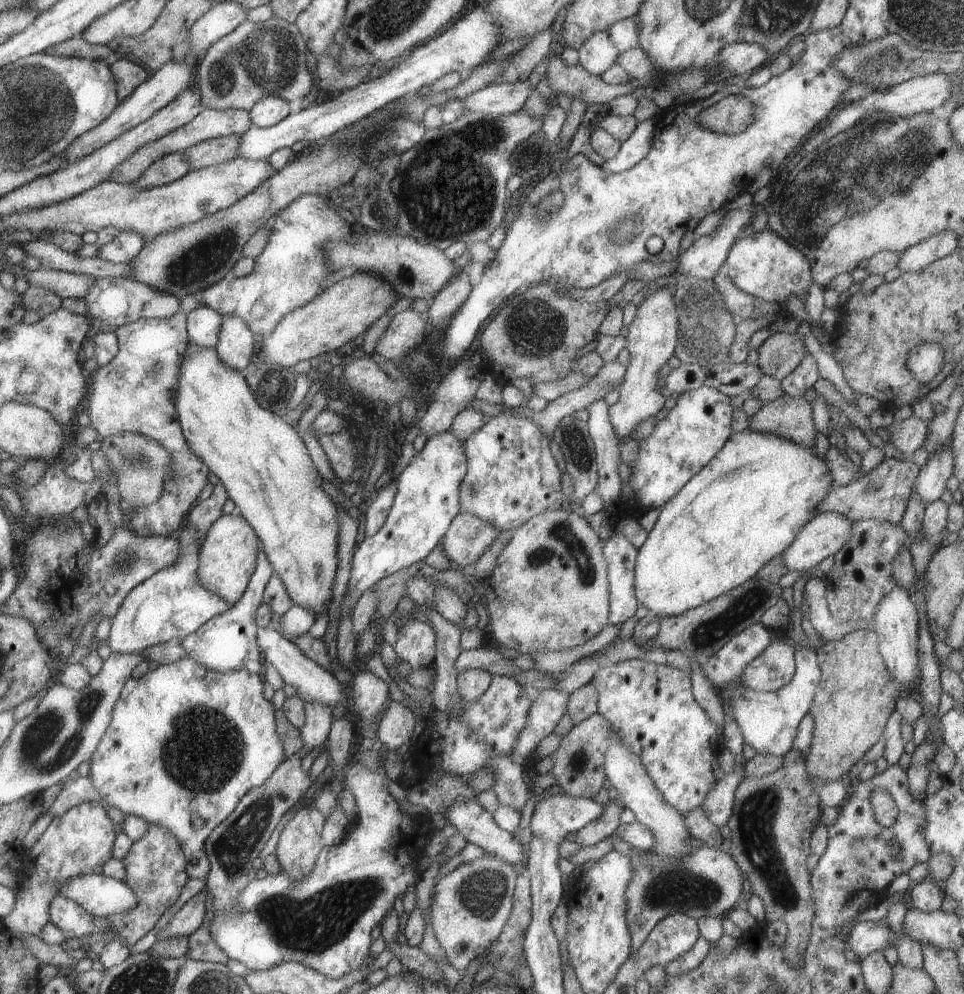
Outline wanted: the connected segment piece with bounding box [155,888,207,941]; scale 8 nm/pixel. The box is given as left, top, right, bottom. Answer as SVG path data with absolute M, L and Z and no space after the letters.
M201 889L189 900L187 900L173 918L169 920L167 926L156 933L155 940L163 940L165 938L173 938L173 936L188 936L194 930L199 928L205 914L205 898L207 891Z

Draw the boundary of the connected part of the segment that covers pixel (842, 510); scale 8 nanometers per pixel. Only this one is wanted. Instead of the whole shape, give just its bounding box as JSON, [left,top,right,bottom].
[815,457,919,527]

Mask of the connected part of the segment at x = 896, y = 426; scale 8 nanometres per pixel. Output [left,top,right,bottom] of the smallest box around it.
[883,416,932,454]

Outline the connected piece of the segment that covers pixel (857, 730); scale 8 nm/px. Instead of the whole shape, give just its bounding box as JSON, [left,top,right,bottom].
[805,629,901,783]

